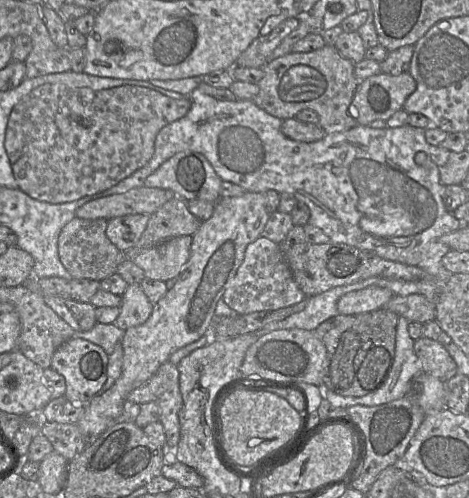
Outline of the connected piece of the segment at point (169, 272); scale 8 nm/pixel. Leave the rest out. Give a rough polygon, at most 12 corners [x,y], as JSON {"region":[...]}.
{"region":[[192,236],[164,241],[134,255],[146,277],[176,278]]}

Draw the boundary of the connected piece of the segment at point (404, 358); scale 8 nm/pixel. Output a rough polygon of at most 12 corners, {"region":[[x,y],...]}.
{"region":[[398,318],[392,369],[378,390],[344,397],[319,386],[334,407],[377,406],[405,397],[423,371]]}

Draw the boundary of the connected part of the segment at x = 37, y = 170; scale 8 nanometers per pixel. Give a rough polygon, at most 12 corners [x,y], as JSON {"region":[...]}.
{"region":[[40,85],[4,145],[51,204],[146,165],[189,97]]}

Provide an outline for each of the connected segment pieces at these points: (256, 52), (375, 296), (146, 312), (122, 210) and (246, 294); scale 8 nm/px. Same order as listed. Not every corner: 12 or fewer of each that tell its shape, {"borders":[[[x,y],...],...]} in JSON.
{"borders":[[[290,17],[257,37],[236,66],[264,68],[271,54],[299,25]],[[368,287],[343,295],[340,315],[378,310],[395,295]],[[140,284],[121,296],[114,324],[122,329],[143,324],[153,303]],[[142,186],[89,201],[75,216],[152,215],[174,197]],[[260,236],[223,295],[237,314],[306,298],[279,244]]]}

